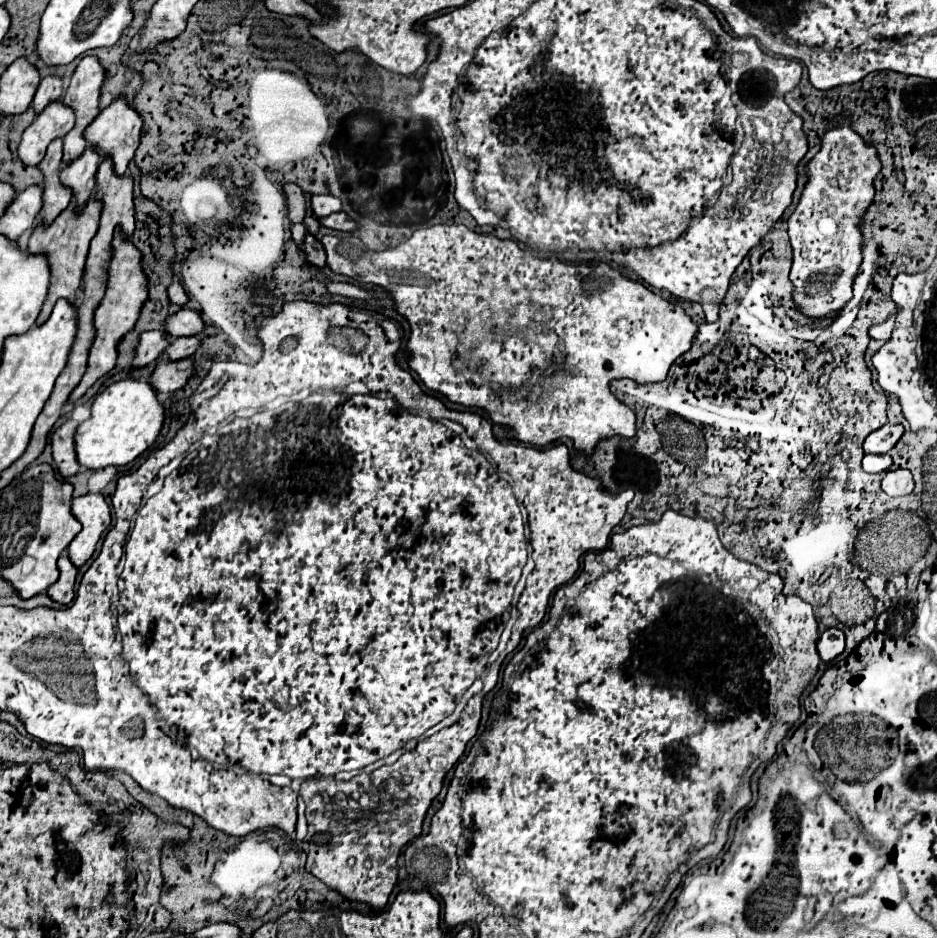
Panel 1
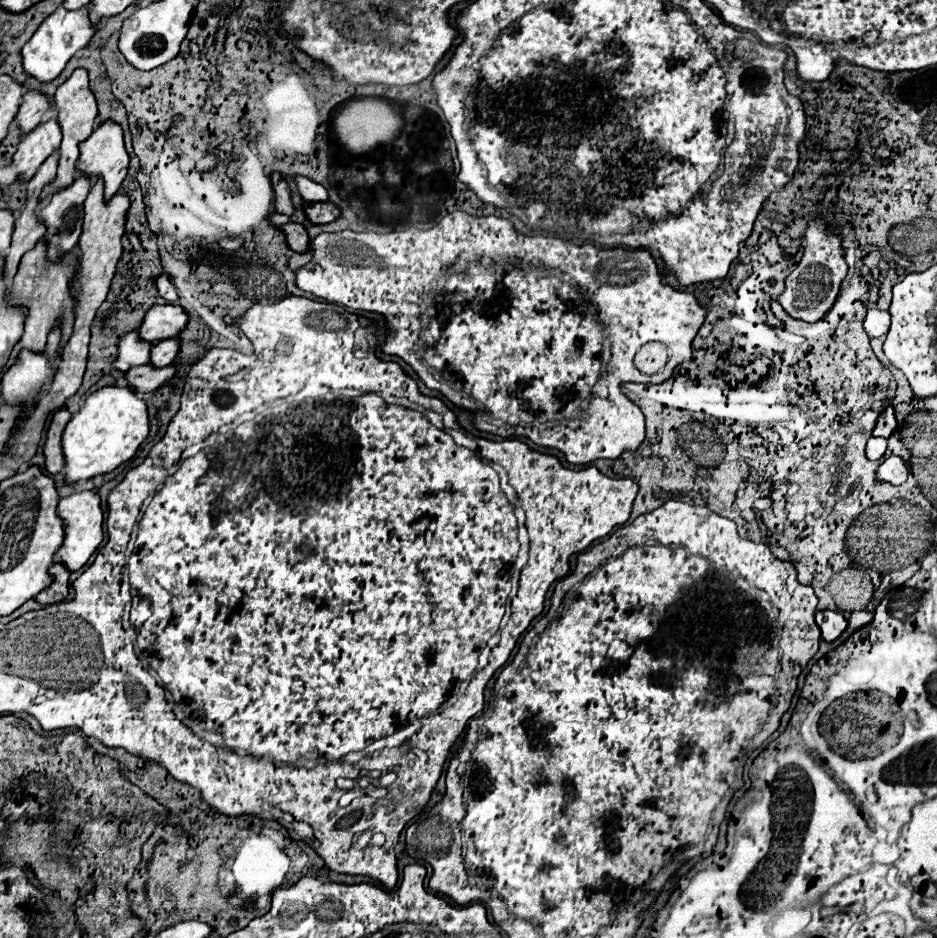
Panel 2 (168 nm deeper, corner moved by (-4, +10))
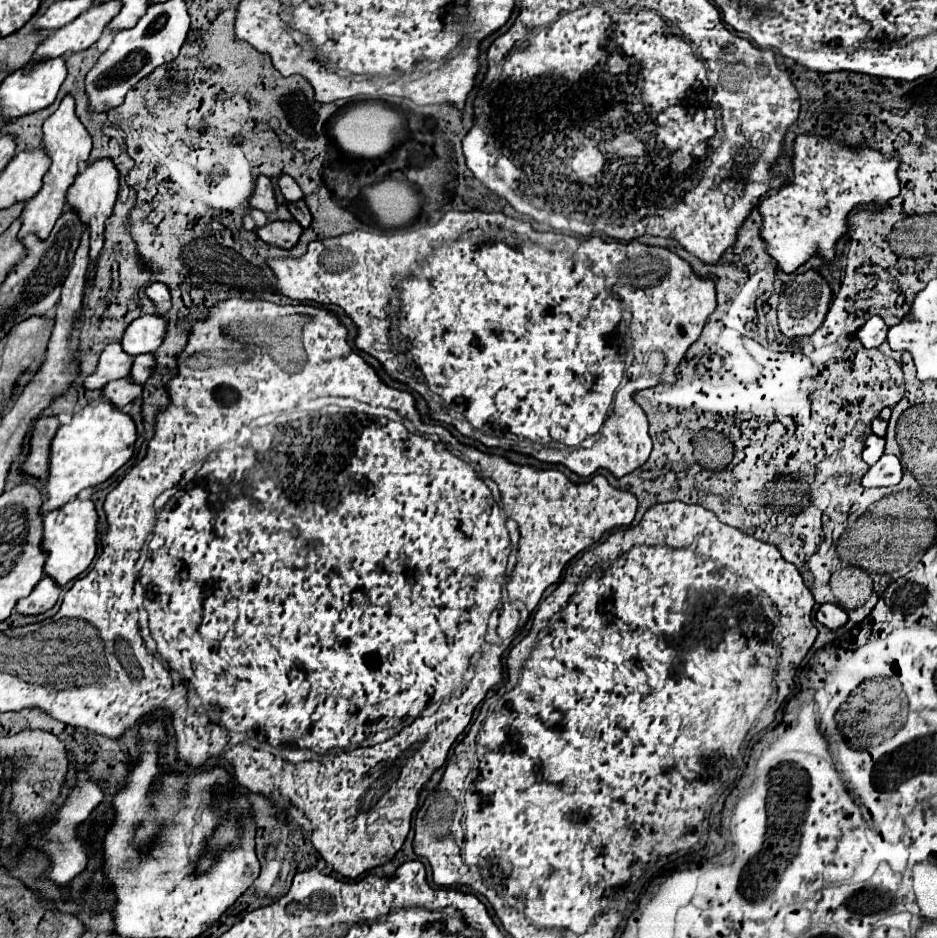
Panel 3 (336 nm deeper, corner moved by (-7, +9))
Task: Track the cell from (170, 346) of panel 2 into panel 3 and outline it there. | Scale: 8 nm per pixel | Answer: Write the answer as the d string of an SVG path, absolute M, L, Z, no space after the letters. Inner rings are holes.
M137 355L133 357L133 367L131 367L131 373L129 373L129 379L133 383L145 383L153 371L153 363L151 361L151 355Z

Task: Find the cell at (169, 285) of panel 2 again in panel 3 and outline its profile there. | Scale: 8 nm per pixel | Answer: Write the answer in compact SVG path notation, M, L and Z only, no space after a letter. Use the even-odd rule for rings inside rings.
M151 283L151 285L145 289L145 295L147 295L153 303L161 303L161 301L169 301L169 299L171 299L169 289L167 289L167 285L163 285L163 283Z

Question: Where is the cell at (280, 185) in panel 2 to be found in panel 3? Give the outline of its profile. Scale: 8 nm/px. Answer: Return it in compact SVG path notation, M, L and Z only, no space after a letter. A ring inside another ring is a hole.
M259 175L255 181L255 189L249 197L249 207L251 209L261 209L263 213L273 213L275 211L275 197L273 197L273 185L271 179L265 175Z

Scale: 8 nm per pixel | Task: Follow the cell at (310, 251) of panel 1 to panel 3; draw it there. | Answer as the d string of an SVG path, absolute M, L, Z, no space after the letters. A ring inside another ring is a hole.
M273 221L267 223L265 227L257 227L255 233L259 239L271 245L279 245L283 249L291 249L299 241L301 225L297 221Z

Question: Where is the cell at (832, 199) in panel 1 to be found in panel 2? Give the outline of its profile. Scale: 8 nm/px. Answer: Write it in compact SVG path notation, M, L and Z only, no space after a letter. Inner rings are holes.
M814 218L808 222L804 234L804 254L794 272L786 278L786 290L778 296L782 308L798 320L818 322L836 302L840 284L848 274L848 264L844 260L842 236L834 234L824 218Z

